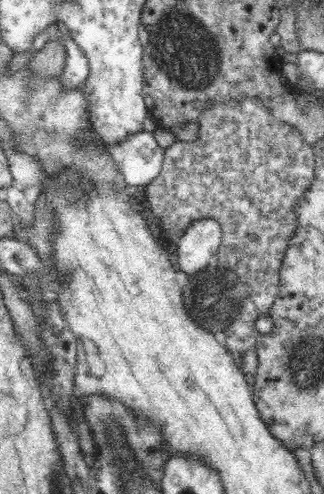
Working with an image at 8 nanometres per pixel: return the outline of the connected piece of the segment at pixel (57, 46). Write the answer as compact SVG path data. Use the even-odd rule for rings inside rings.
M48 39L44 47L36 51L28 62L28 69L33 74L46 78L58 78L65 67L66 49L63 41Z

